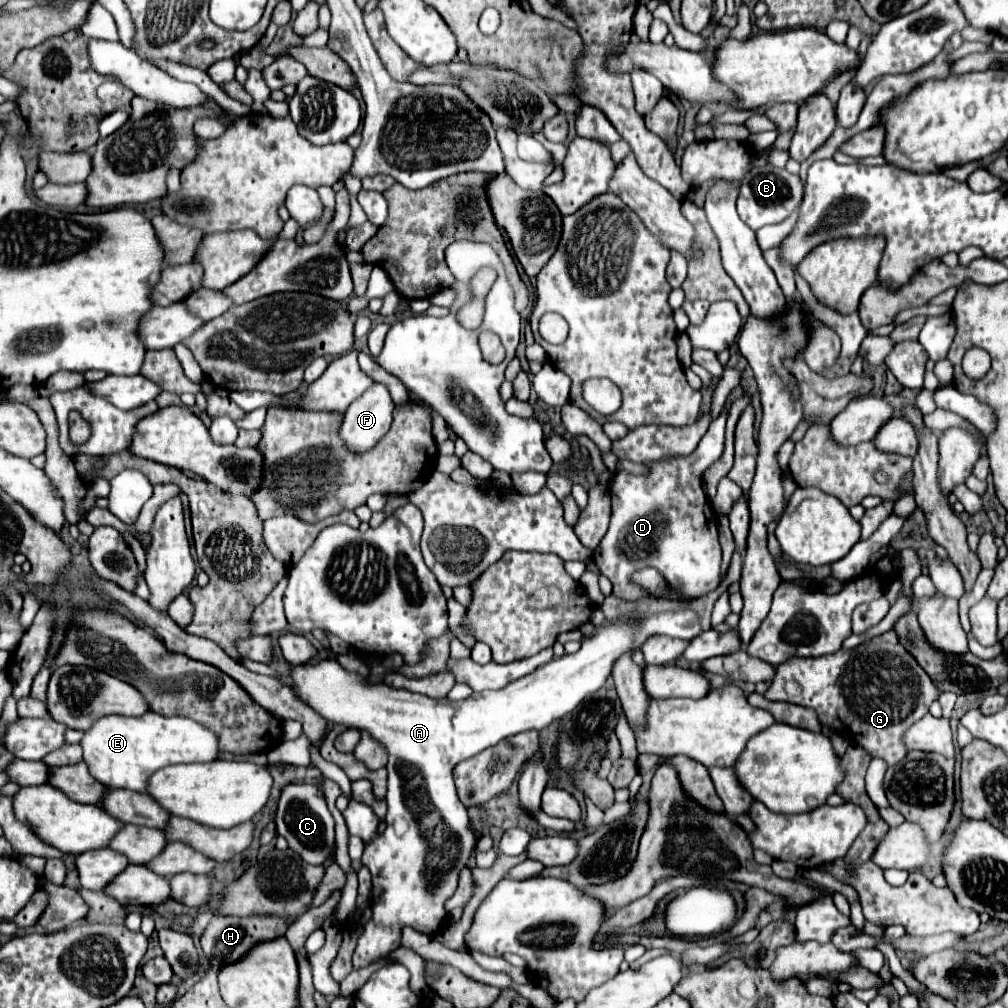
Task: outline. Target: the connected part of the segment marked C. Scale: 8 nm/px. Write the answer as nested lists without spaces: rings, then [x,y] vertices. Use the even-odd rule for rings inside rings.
[[[293,782],[285,784],[281,790],[275,824],[277,834],[283,836],[289,842],[289,848],[305,862],[313,866],[331,864],[331,856],[335,852],[335,822],[321,790],[317,790],[315,786],[303,786]]]

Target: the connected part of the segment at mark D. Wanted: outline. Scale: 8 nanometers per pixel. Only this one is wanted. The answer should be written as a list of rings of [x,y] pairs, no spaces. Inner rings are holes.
[[[729,406],[715,422],[711,422],[707,434],[691,456],[647,464],[647,476],[631,476],[625,472],[615,474],[609,486],[613,500],[611,524],[593,552],[593,562],[599,566],[601,574],[611,580],[615,596],[623,600],[649,596],[645,590],[639,590],[629,582],[629,574],[647,566],[657,568],[669,586],[685,596],[689,594],[689,598],[705,596],[719,586],[721,546],[717,540],[717,514],[701,488],[701,476],[723,454],[727,416]],[[631,552],[639,552],[639,556],[633,556]]]

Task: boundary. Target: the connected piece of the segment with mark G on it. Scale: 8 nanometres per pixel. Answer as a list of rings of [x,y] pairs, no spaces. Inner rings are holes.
[[[889,630],[853,650],[841,648],[817,658],[789,658],[777,668],[773,686],[763,696],[813,708],[821,724],[831,726],[849,744],[861,746],[893,766],[909,754],[903,742],[905,730],[929,712],[931,702],[939,698],[939,690],[917,660],[897,642],[895,632]],[[791,684],[797,686],[797,694],[789,694]]]

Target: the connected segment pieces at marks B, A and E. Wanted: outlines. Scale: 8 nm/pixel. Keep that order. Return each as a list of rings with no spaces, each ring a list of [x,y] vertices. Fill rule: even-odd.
[[[763,166],[763,168],[753,168],[741,182],[741,190],[737,198],[737,212],[739,212],[739,218],[749,228],[759,230],[767,224],[783,222],[801,200],[803,200],[803,184],[799,176],[793,176],[787,170],[779,170],[773,166]]]
[[[637,608],[621,612],[615,620],[605,622],[597,628],[597,634],[585,638],[581,648],[575,654],[565,654],[561,658],[553,658],[549,664],[539,666],[525,678],[511,682],[501,690],[487,690],[479,694],[471,694],[467,700],[453,702],[449,698],[433,700],[423,694],[415,694],[409,690],[395,690],[387,684],[369,686],[363,678],[353,672],[347,672],[335,660],[323,660],[309,666],[293,666],[291,676],[295,680],[293,688],[297,694],[321,714],[325,720],[335,724],[343,724],[357,730],[367,730],[385,744],[389,752],[387,772],[389,772],[389,790],[387,790],[387,828],[385,832],[368,834],[368,806],[351,800],[343,812],[349,833],[360,837],[364,842],[363,864],[369,868],[373,876],[373,918],[363,924],[363,932],[357,940],[357,948],[353,954],[353,966],[369,966],[373,960],[383,958],[391,950],[401,944],[401,928],[413,926],[419,932],[437,930],[447,912],[443,902],[457,890],[459,870],[467,864],[471,850],[475,848],[475,836],[469,830],[469,816],[463,802],[457,798],[457,790],[453,784],[453,770],[461,760],[467,760],[497,742],[515,736],[523,730],[543,730],[551,722],[569,714],[577,704],[581,704],[587,696],[601,690],[611,676],[613,664],[617,658],[631,650],[639,650],[643,642],[651,636],[671,636],[681,640],[691,640],[701,634],[701,618],[695,610],[683,608],[675,612],[639,612]]]
[[[147,712],[137,718],[99,718],[85,732],[81,746],[93,778],[107,788],[127,788],[133,792],[147,792],[149,776],[159,768],[179,762],[213,762],[221,752],[217,734],[201,722],[181,716],[161,716],[155,712]]]

